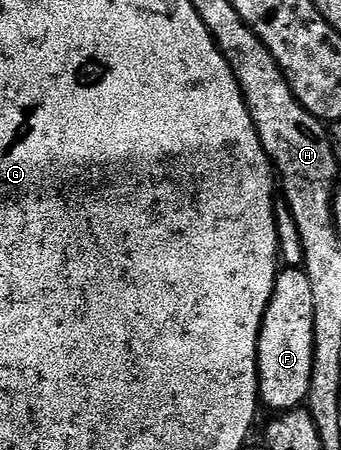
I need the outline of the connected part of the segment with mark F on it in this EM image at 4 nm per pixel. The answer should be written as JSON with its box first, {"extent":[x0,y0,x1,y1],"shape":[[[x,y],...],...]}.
{"extent":[257,268,314,413],"shape":[[[283,268],[276,277],[270,305],[263,315],[257,351],[257,390],[259,400],[283,413],[299,408],[308,397],[313,373],[314,293],[303,268]]]}

